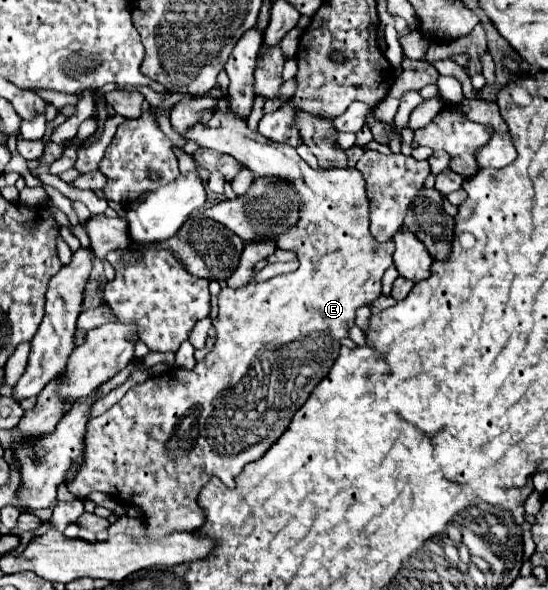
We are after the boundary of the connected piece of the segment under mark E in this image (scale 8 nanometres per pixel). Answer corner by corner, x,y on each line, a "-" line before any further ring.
213,114
211,120
203,126
203,130
201,130
201,124
197,124
191,132
185,134
185,138
195,140
199,146
231,154
235,160
239,160
249,170
253,170
255,176
277,176
277,178
293,184
293,188
303,198
301,216
299,216
299,222
297,222
295,228
289,228
285,234
281,234
277,246
279,248
289,248
289,250
299,250
299,268
295,272
291,272
291,274
281,274
281,276
275,276
275,278
271,278
267,282
259,282
259,284
249,282
243,288
229,288
229,286
225,286
221,290
221,294
219,294
219,314
217,314
217,318
213,322
208,317
198,321
188,338
195,349
203,348
208,336
207,331
213,324
213,328
217,330
213,350
201,362
197,362
193,370
167,370
161,376
151,376
147,382
139,384
139,388
131,388
105,414
93,418
89,422
87,438
85,438
87,440
87,448
85,448
85,454
83,454
83,464
75,472
75,478
71,482
67,482
69,492
75,498
87,498
91,492
99,490
99,492
105,492
109,496
115,496
119,502
141,506
143,512
145,512
145,522
147,522
151,538
163,538
171,530
199,530
201,524
205,522
205,514
203,514
203,510
201,510
201,506
197,502
197,496
199,496
199,490
211,480
211,476
217,476
227,488
233,488
233,480
243,470
243,466
249,464
249,462
253,462
253,460
257,460
257,458
261,458
271,448
271,444
285,432
285,428
289,426
293,414
305,404
307,396
313,392
313,388
319,384
319,380
323,380
323,376
327,376
327,372
331,370
331,364
335,364
335,356
339,356
339,348
341,348
341,342
337,342
337,340
349,338
349,328
355,324
355,312
357,312
357,308
365,306
365,304
369,304
369,302
373,302
373,300
377,300
381,296
381,278
383,278
385,270
393,264
391,252
395,250
393,240
377,242
375,236
371,236
371,230
369,230
369,212
371,212
371,208
369,208
367,186
363,184
363,176
359,176
357,168
341,168
341,170
315,172
315,170
311,170
299,158
299,154
295,152
295,148
287,148
287,144
275,144
275,142
259,136
259,132
249,130
249,126
245,124
245,120
239,120
239,116
235,116
235,114

